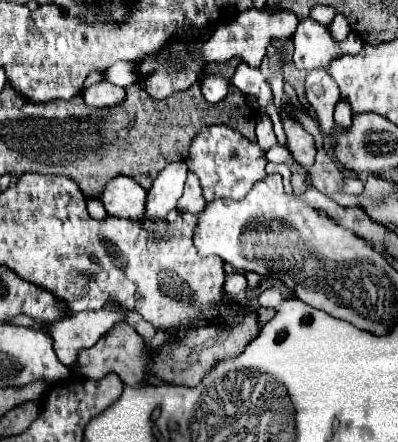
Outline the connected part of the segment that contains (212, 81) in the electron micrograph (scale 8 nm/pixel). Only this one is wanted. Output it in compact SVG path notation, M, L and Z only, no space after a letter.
M206 76L202 78L202 94L208 104L216 104L226 98L230 82L222 76Z

